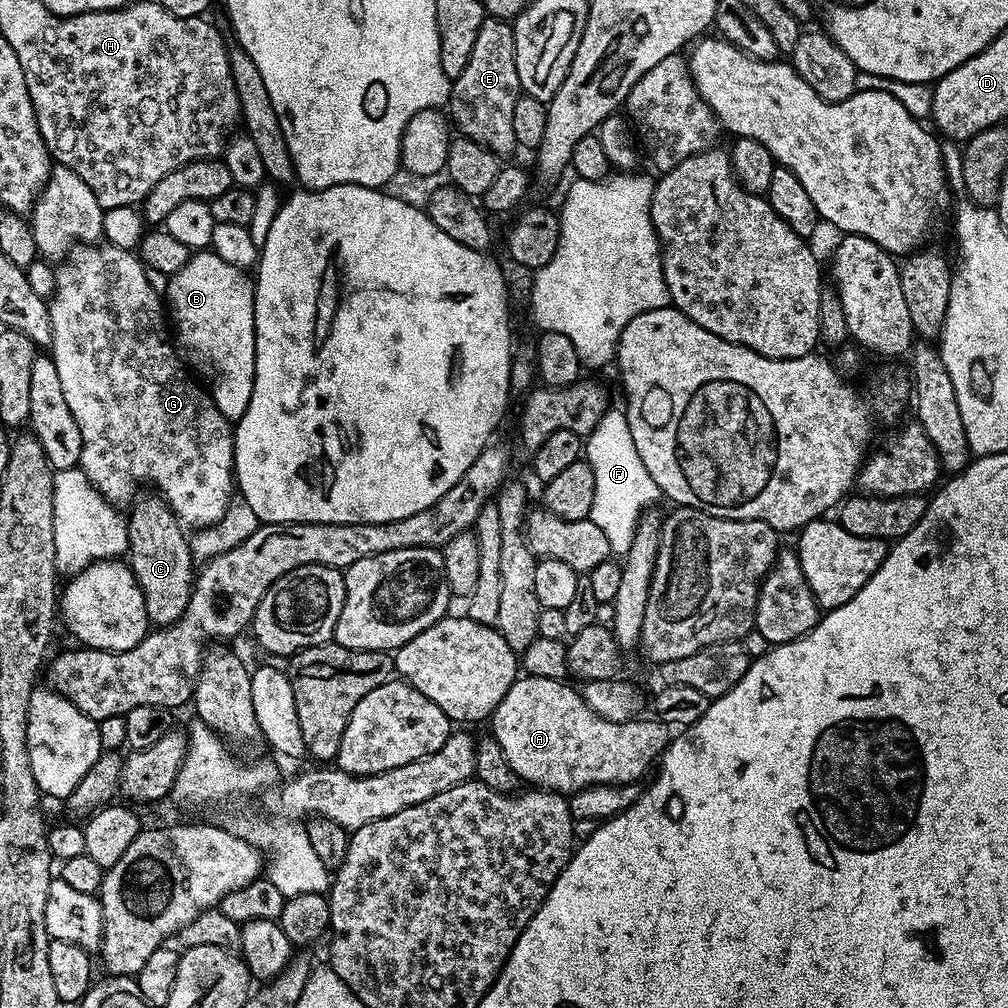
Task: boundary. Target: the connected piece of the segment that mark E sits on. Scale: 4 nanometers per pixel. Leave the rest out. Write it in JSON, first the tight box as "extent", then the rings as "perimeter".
{"extent":[446,18,522,158],"perimeter":[[[485,18],[482,30],[474,41],[474,51],[466,70],[452,81],[452,92],[446,105],[451,123],[458,129],[461,137],[486,146],[496,156],[507,158],[518,145],[514,138],[514,102],[522,94],[518,82],[518,66],[514,62],[514,30],[506,20]]]}

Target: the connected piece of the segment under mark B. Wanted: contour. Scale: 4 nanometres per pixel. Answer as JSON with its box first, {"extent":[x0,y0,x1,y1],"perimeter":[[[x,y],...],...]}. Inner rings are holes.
{"extent":[166,250,255,422],"perimeter":[[[211,250],[193,251],[186,266],[168,277],[166,312],[174,325],[174,343],[187,367],[206,385],[214,406],[233,422],[246,414],[254,390],[255,301],[253,277],[243,268],[230,266]]]}

